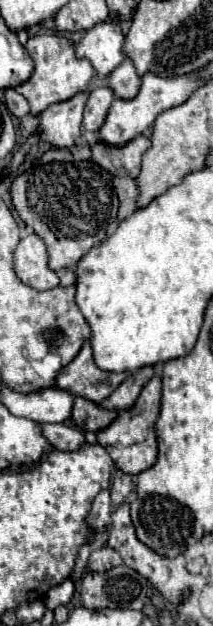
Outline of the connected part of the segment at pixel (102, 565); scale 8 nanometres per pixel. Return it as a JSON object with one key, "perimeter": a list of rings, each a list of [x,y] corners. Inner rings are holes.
{"perimeter":[[[103,546],[101,550],[95,550],[89,556],[89,568],[93,572],[107,572],[107,570],[121,566],[121,564],[123,564],[121,556],[115,550],[111,550],[109,546]]]}

